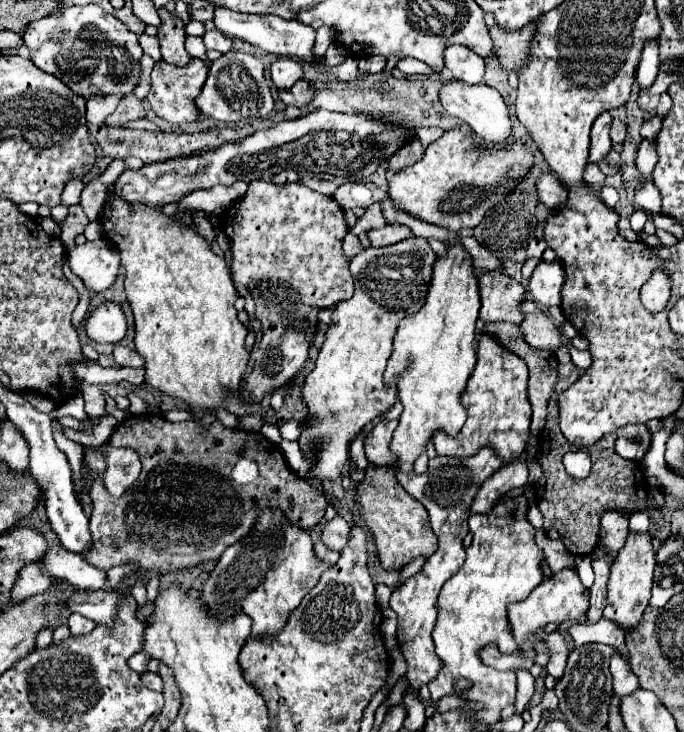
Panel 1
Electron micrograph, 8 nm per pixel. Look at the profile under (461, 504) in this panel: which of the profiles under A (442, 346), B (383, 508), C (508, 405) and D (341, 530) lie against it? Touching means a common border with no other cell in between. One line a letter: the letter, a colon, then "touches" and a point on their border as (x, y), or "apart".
A: touches (403, 471)
B: touches (423, 507)
C: touches (475, 454)
D: apart

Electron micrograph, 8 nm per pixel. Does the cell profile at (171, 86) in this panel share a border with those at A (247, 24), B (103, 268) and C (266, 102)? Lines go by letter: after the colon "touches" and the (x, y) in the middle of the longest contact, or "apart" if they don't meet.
A: apart
B: apart
C: touches (199, 94)

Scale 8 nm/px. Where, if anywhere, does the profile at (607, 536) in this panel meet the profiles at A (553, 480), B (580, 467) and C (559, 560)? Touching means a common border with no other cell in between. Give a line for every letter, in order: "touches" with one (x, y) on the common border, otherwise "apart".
A: touches (601, 516)
B: apart
C: apart

